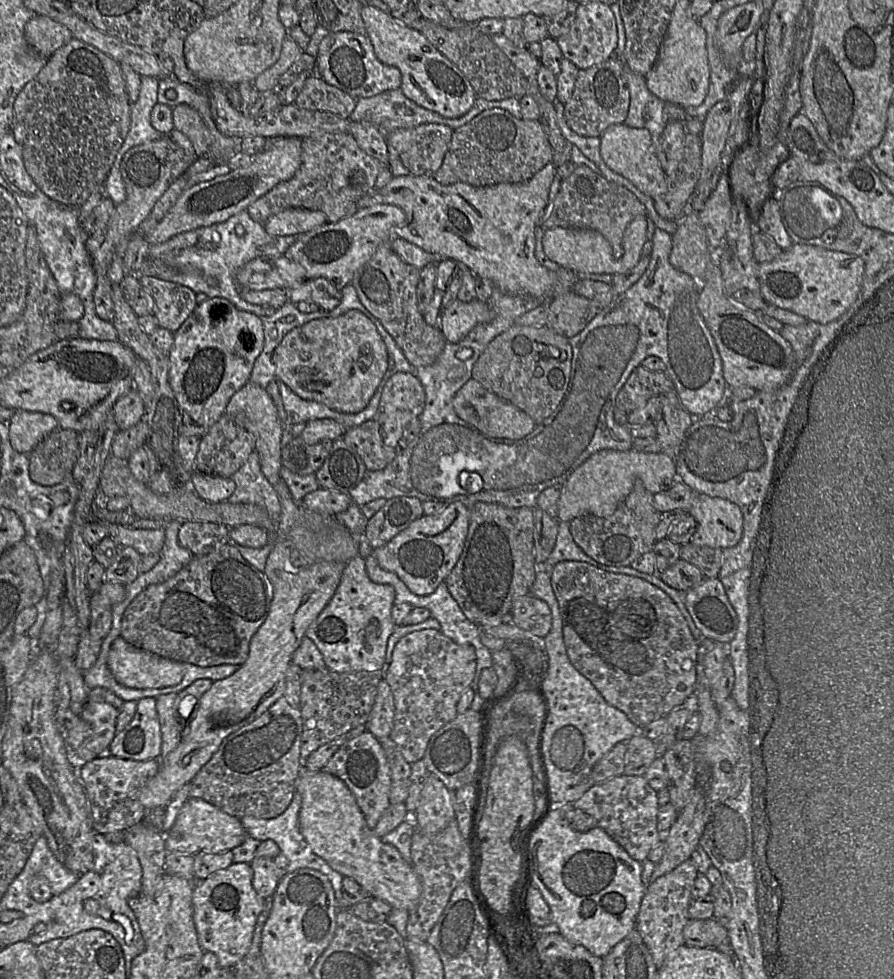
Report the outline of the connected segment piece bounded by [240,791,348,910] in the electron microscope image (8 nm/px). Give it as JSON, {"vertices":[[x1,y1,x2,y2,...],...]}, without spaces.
{"vertices":[[295,791,290,805,278,817,272,819,261,819,252,816,245,816,240,818,241,824,243,825,244,829,250,837,255,838,260,842,272,840,279,846,281,853,288,859,286,873,292,873,298,869,310,868,326,875,333,886,336,903,339,910,347,909,348,904,344,900,341,893,341,886,344,876,333,870,324,859,314,854,309,849,305,838,299,829,299,812,301,809,301,800,301,795,297,791]]}

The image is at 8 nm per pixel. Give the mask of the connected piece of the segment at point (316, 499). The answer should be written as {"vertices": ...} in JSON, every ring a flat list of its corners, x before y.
{"vertices":[[321,487,307,494,300,503,308,510,325,515,344,512,352,504,354,503,348,493]]}

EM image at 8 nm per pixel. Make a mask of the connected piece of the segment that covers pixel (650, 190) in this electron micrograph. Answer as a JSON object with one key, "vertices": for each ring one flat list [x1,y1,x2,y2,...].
{"vertices":[[614,124,600,136,600,154,609,169,629,180,642,193,649,196,659,216,674,220,692,196,702,167,701,134,687,132,681,158,671,174,665,175,653,147,650,132,645,128,632,128]]}

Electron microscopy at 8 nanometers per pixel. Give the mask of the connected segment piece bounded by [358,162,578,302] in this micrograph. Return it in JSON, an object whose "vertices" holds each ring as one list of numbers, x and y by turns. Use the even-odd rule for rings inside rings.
{"vertices":[[552,162,531,179,520,183,500,183,475,187,466,183,442,185,433,176,416,176,410,173,396,176,383,188,372,189,358,201,359,209,376,204,395,205,406,215,405,222,394,227,394,236,417,245,426,252,443,259,461,262,476,276,490,279,495,288,504,294,529,296,550,302,560,294,573,290,577,273,567,270,563,274,553,272,536,259,535,229,538,219,548,203,550,186,556,176,557,166]]}

